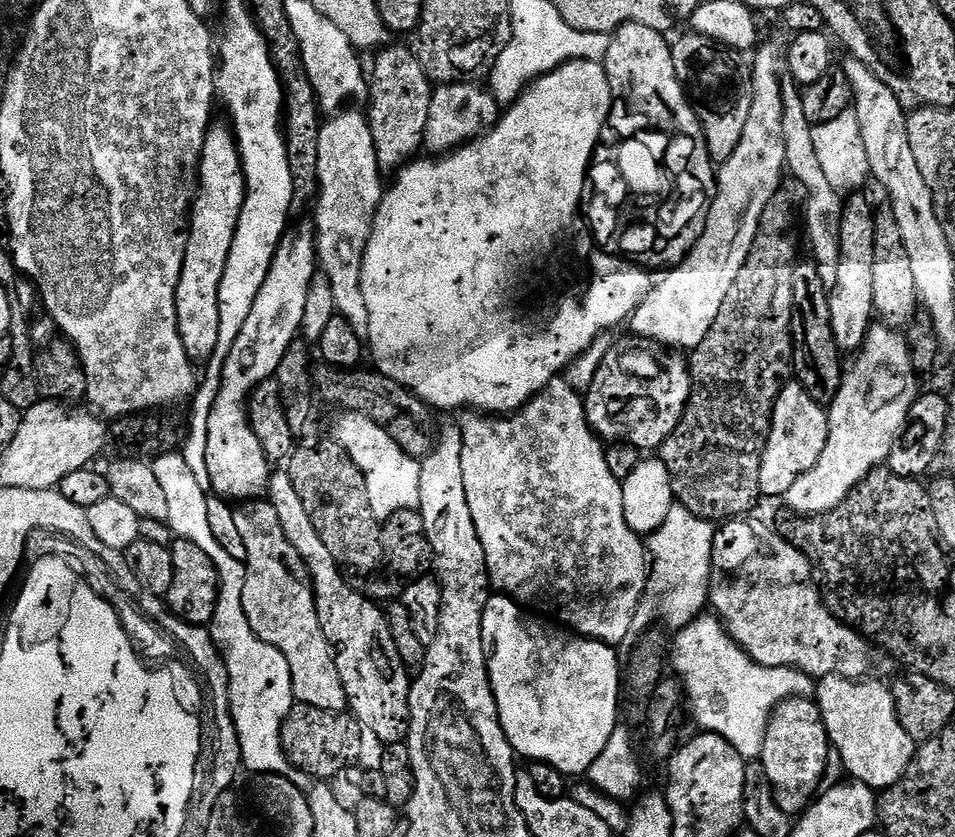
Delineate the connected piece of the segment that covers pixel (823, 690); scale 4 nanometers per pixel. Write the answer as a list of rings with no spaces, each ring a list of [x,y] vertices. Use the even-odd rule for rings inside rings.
[[[822,676],[819,677],[814,699],[824,719],[831,747],[842,756],[845,773],[851,779],[860,780],[872,789],[883,790],[894,786],[904,776],[904,771],[916,756],[918,744],[911,740],[899,724],[891,687],[887,683],[875,684],[874,681],[872,678],[847,680],[841,676]]]

